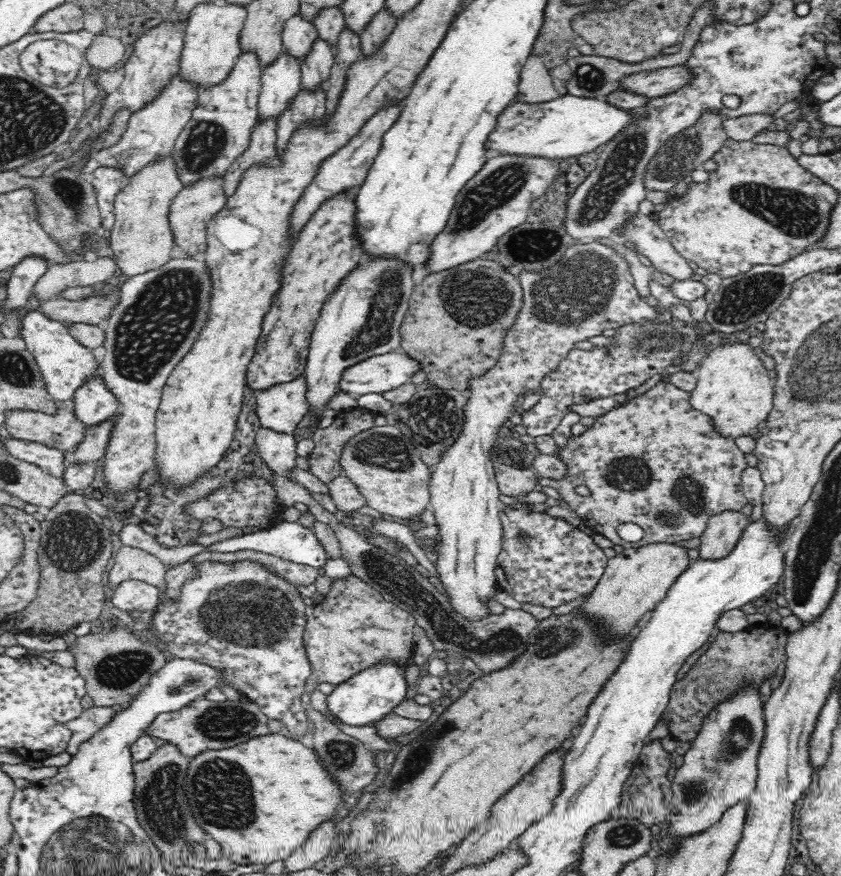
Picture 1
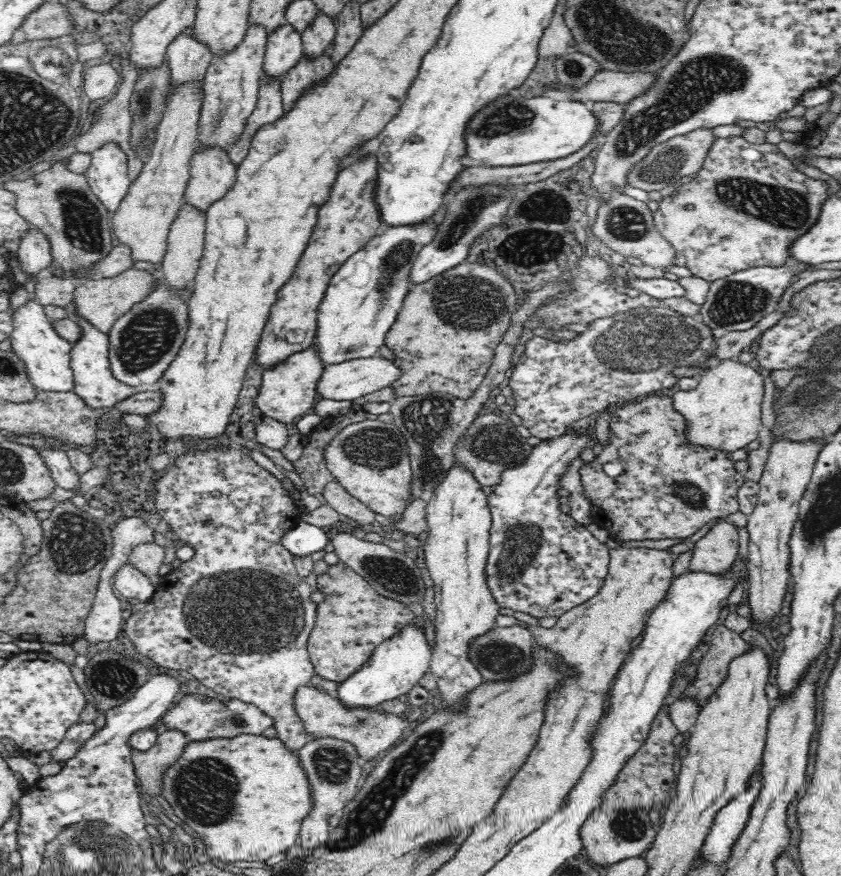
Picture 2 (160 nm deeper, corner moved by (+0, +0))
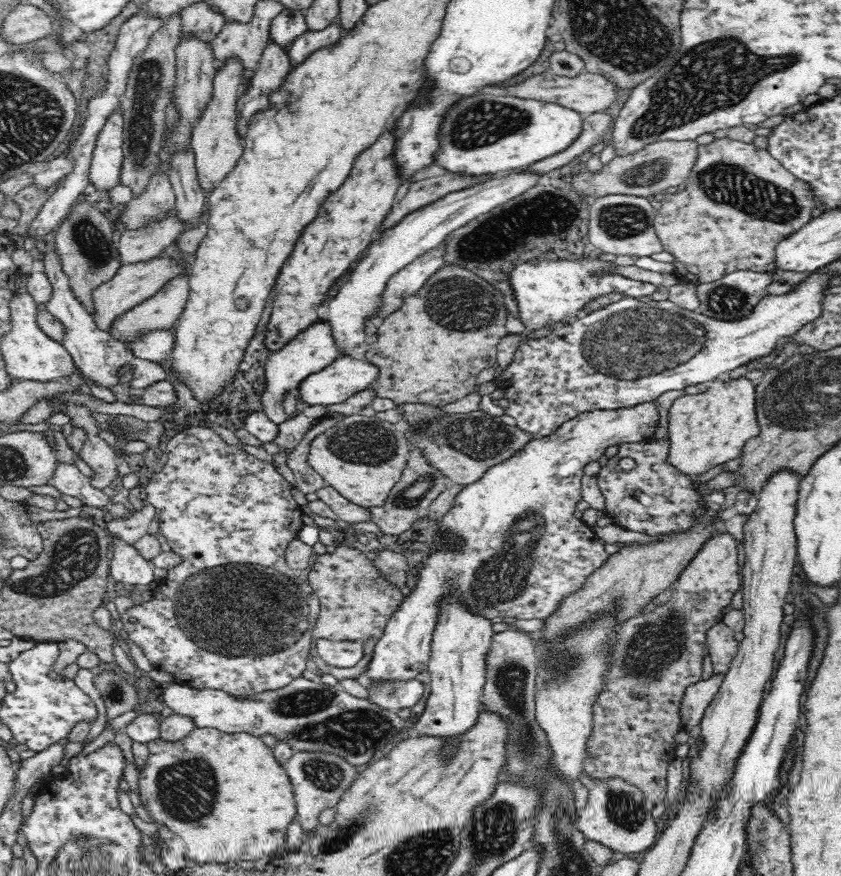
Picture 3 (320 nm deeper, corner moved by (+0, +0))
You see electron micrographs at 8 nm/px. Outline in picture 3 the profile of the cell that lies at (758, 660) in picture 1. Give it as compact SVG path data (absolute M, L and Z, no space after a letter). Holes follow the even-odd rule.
M724 622L711 626L707 632L706 644L713 664L713 674L726 673L739 648L733 630Z

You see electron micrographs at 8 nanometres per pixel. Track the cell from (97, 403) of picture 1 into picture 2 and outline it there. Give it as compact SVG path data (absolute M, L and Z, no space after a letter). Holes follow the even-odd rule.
M70 302L63 306L70 320L80 325L80 338L72 343L72 350L70 350L70 364L73 370L74 388L73 391L84 399L84 402L90 408L111 408L120 401L132 396L136 390L133 386L128 386L116 379L111 371L111 362L109 361L109 348L111 347L109 341L109 333L102 332L93 324L83 319L77 313L76 303Z

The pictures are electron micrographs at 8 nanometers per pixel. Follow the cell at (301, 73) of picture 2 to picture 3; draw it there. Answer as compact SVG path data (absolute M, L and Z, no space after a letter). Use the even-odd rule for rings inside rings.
M337 18L327 28L320 31L308 30L296 36L289 47L290 63L292 66L300 65L312 52L334 45L340 36L343 35L344 29Z

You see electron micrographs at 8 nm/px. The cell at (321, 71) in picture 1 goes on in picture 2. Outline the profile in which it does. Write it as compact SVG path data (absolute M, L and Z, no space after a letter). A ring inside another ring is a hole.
M319 10L312 24L304 32L301 32L306 57L312 57L314 59L325 51L330 51L334 44L335 32L335 18Z

